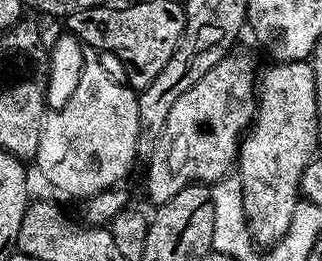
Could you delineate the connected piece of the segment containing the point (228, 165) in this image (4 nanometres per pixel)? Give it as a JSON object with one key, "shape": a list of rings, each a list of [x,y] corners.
{"shape":[[[233,51],[227,57],[222,58],[174,107],[170,110],[170,119],[166,119],[166,127],[162,135],[156,140],[156,150],[152,157],[147,158],[148,187],[146,189],[155,206],[162,206],[174,195],[182,191],[187,185],[201,183],[215,183],[221,181],[233,172],[240,155],[240,143],[252,118],[256,116],[258,104],[258,73],[252,70],[252,61],[244,53]]]}

